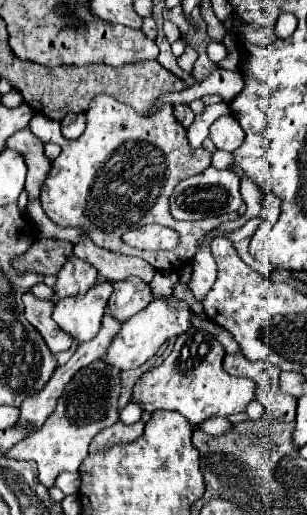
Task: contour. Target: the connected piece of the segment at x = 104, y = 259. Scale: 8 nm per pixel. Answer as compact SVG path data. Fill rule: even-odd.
M88 238L82 244L76 244L74 254L78 258L82 258L84 262L92 264L102 278L114 280L114 282L136 276L136 278L144 280L146 284L150 284L154 278L154 272L156 272L146 260L134 258L134 256L120 256L110 250L98 248Z

